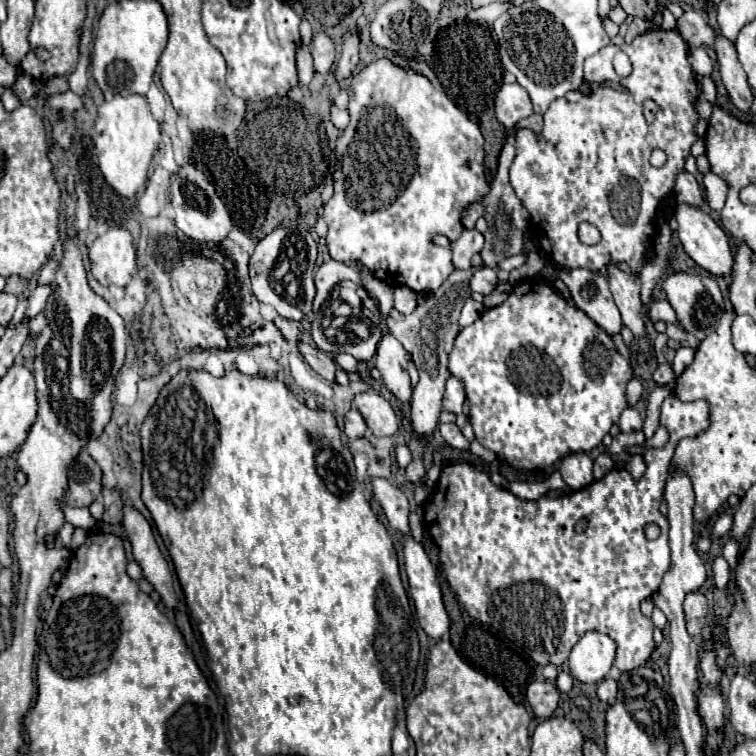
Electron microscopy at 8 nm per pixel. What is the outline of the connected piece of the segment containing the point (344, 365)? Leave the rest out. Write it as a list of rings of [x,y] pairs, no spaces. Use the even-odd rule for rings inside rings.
[[[336,354],[334,358],[336,358],[338,366],[340,366],[342,370],[346,370],[348,374],[350,374],[350,372],[356,372],[356,368],[358,368],[358,360],[356,360],[354,356],[348,356],[348,354]]]

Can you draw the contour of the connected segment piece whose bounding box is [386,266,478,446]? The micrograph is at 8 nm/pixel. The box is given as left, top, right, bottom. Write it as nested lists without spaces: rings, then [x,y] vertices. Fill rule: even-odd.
[[[470,268],[470,272],[458,272],[454,270],[448,280],[436,290],[434,296],[426,298],[426,302],[418,304],[418,308],[404,316],[400,314],[398,310],[392,310],[386,318],[386,324],[388,324],[388,330],[390,334],[400,340],[400,344],[406,348],[406,352],[412,356],[418,372],[420,372],[420,382],[416,384],[414,388],[414,394],[412,394],[412,414],[410,414],[410,420],[412,420],[412,430],[418,438],[422,438],[424,446],[428,446],[432,442],[432,436],[434,436],[434,430],[438,428],[438,422],[440,422],[440,414],[442,414],[442,398],[444,398],[444,386],[446,386],[446,380],[450,376],[448,372],[448,356],[452,352],[452,346],[454,346],[454,340],[460,332],[460,326],[458,326],[458,318],[460,318],[460,310],[464,306],[462,300],[470,298],[472,296],[472,290],[470,290],[470,274],[478,270],[478,268]]]

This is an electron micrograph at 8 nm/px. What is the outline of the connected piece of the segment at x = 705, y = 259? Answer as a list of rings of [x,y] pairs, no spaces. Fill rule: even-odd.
[[[686,204],[676,206],[676,220],[678,220],[678,238],[686,250],[686,254],[704,270],[708,270],[714,276],[730,276],[732,268],[734,268],[734,254],[730,248],[730,238],[726,236],[726,232],[720,228],[720,224],[716,224],[706,212],[702,212],[700,208],[690,208]]]

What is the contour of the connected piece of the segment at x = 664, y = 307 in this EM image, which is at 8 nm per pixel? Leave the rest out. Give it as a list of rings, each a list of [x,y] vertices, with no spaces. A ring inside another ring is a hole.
[[[656,300],[656,302],[652,304],[652,308],[650,308],[648,318],[650,318],[652,322],[664,320],[664,322],[672,322],[672,324],[680,326],[680,320],[678,320],[678,316],[676,316],[674,308],[668,304],[668,300]]]

